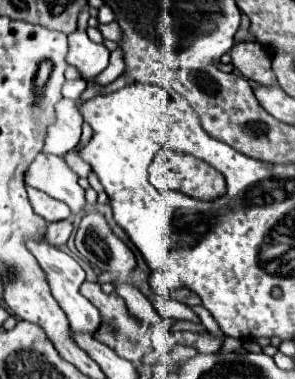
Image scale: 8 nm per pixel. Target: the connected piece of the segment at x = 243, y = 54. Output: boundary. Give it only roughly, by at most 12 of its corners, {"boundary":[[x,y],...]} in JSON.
{"boundary":[[254,42],[236,44],[232,64],[260,84],[278,86],[270,52]]}

